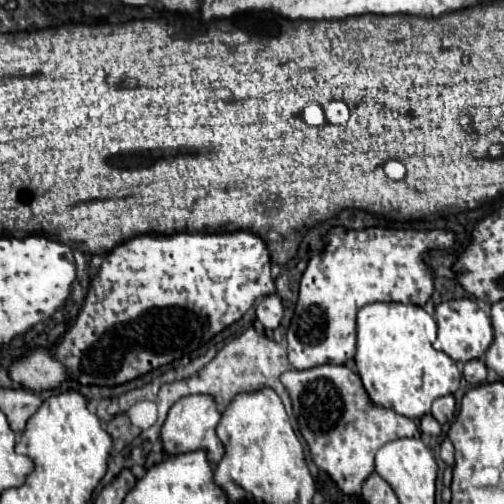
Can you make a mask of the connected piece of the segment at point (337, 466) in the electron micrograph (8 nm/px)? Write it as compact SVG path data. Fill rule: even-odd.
M324 364L316 366L310 370L288 370L282 374L282 384L290 392L294 412L298 414L298 428L304 440L310 446L312 460L316 462L318 468L326 470L332 480L340 486L344 494L360 494L364 478L374 472L374 454L378 448L382 448L386 442L392 442L396 438L404 436L420 436L416 424L400 414L396 414L390 408L384 408L380 404L374 404L364 390L364 384L356 372L352 372L346 366L334 366L334 364Z

